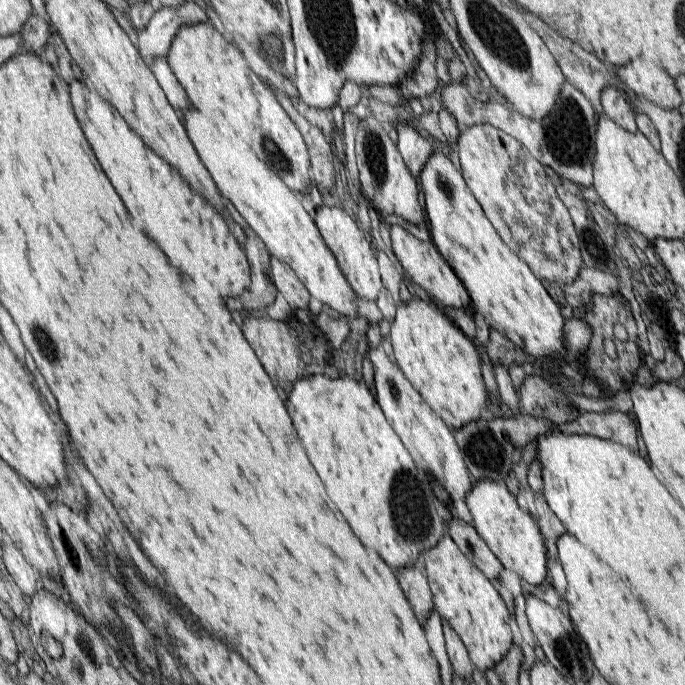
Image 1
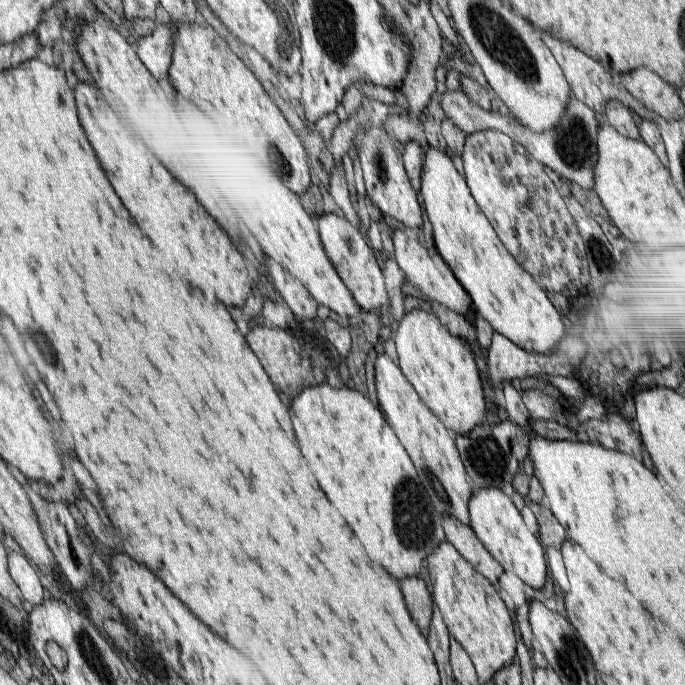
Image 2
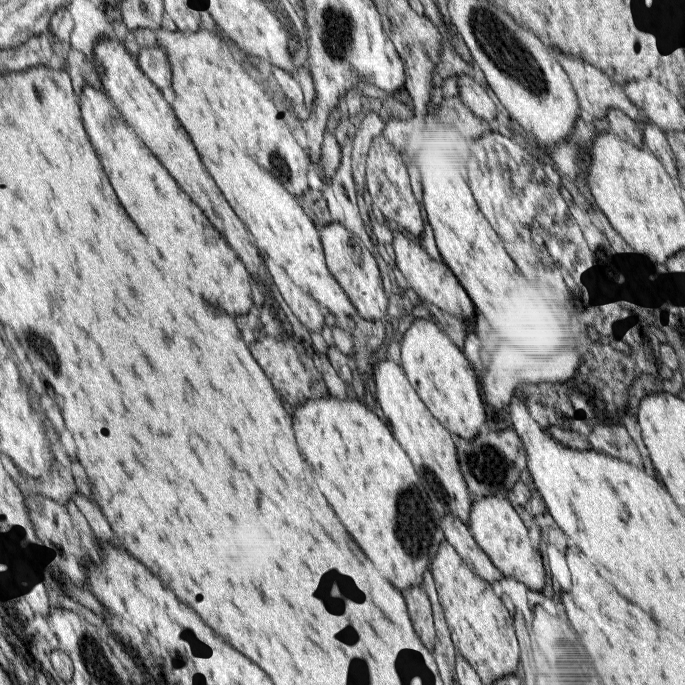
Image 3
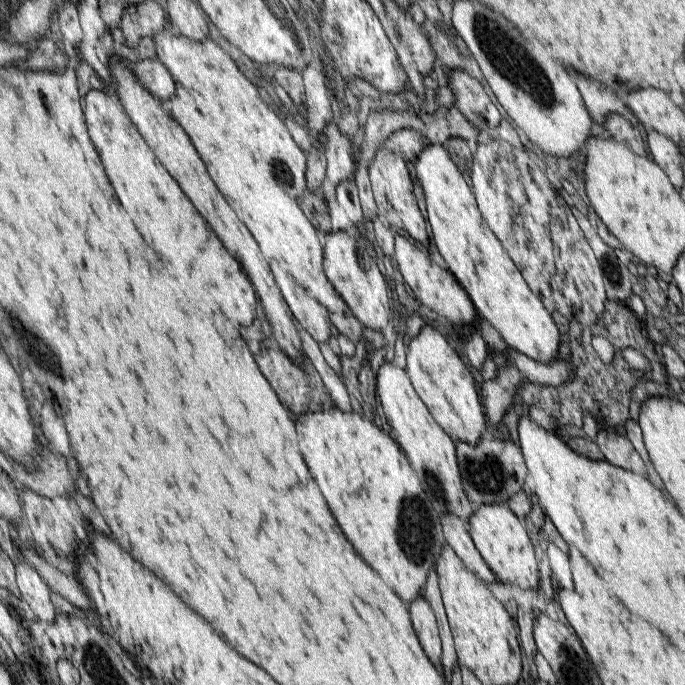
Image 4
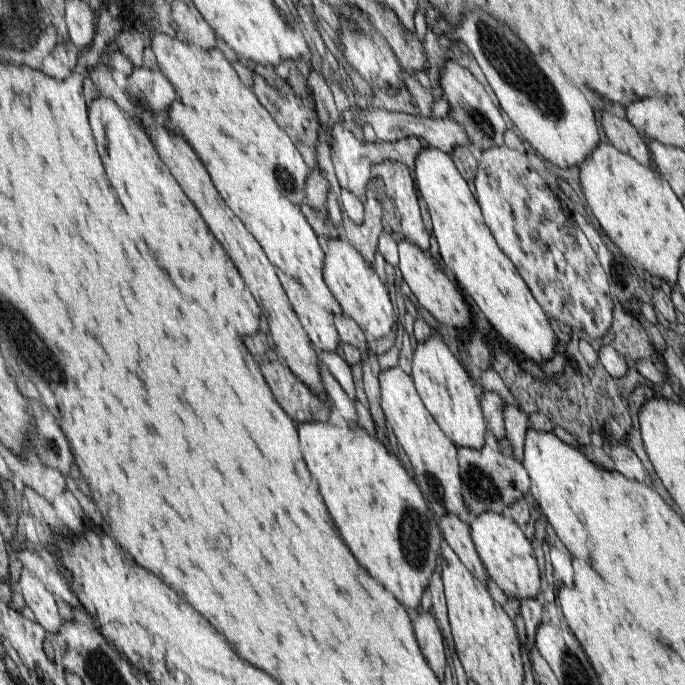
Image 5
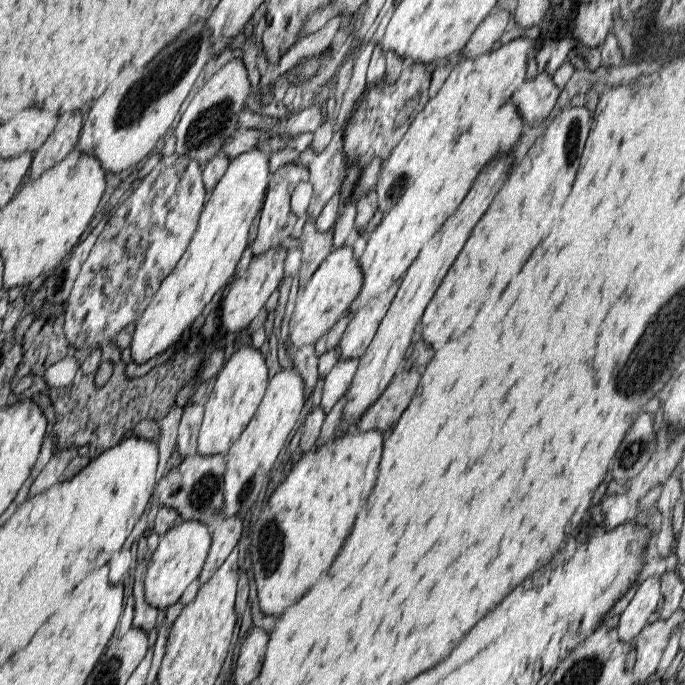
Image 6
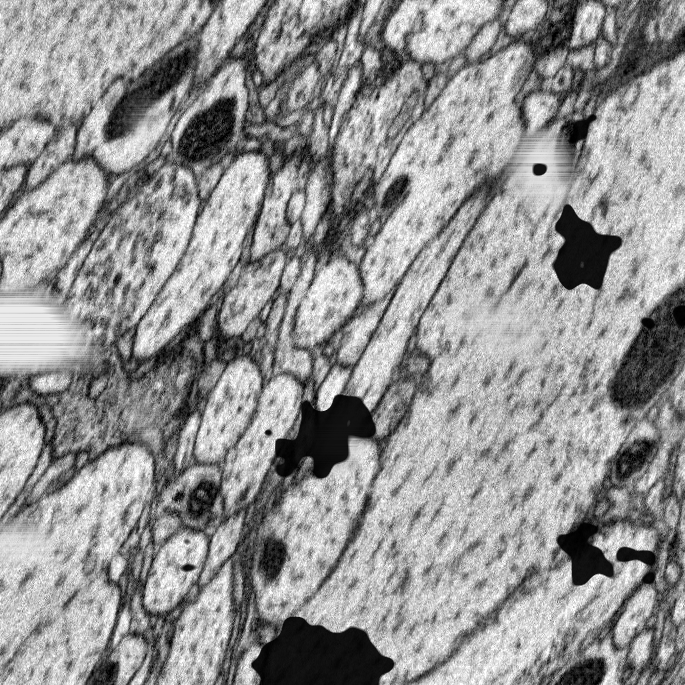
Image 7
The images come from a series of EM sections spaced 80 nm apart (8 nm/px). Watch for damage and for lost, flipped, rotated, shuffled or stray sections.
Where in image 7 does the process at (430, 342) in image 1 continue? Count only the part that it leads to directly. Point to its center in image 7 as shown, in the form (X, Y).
(228, 412)

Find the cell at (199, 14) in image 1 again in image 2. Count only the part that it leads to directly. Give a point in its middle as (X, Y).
(156, 51)

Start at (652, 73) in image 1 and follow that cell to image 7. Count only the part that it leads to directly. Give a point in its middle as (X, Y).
(21, 144)

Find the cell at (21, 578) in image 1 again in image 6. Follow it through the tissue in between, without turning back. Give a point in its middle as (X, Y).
(645, 599)

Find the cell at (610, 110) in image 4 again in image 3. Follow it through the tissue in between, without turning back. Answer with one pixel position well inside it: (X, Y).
(595, 95)

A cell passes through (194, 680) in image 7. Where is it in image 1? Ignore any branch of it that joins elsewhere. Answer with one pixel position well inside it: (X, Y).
(467, 600)

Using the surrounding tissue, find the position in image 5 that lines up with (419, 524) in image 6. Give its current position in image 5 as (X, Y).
(265, 524)

